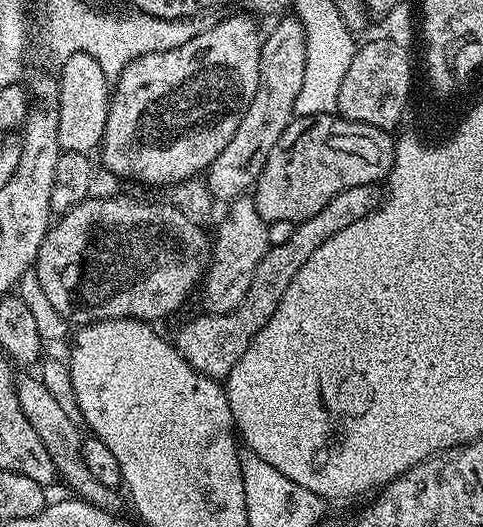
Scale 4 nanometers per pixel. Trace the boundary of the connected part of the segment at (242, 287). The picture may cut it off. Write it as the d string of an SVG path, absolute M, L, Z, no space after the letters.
M252 195L240 196L228 205L225 217L217 228L217 240L211 246L211 259L209 269L203 277L201 304L210 316L222 316L234 312L247 294L251 286L251 278L255 278L255 270L265 253L271 247L269 240L270 225L257 213L257 207Z

